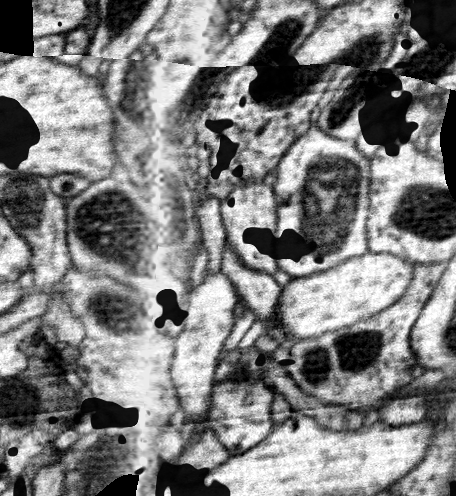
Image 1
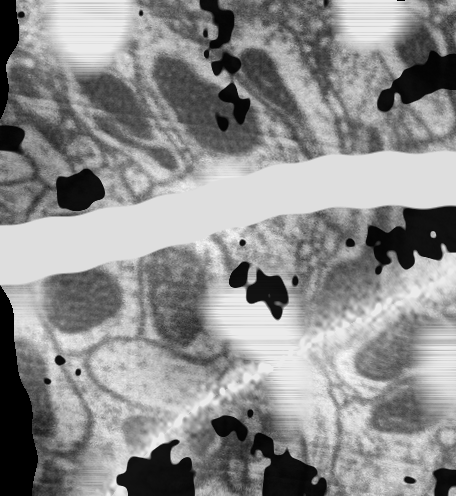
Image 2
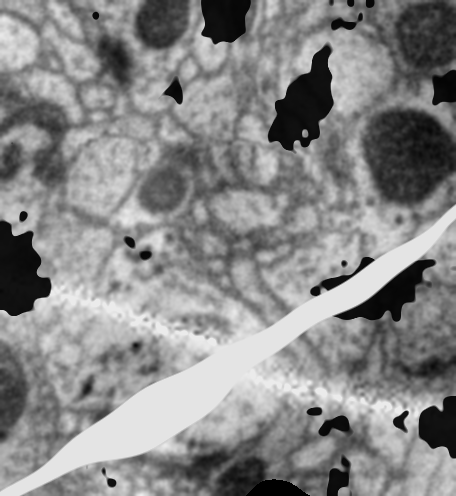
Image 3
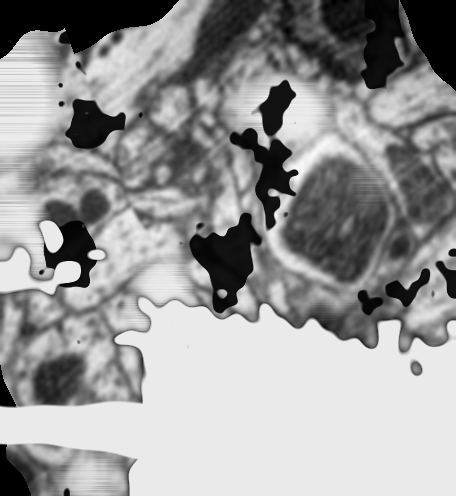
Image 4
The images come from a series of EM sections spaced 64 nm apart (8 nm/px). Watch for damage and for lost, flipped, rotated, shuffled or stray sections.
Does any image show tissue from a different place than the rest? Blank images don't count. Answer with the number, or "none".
3

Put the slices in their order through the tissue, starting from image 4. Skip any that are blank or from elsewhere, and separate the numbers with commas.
4, 1, 2

